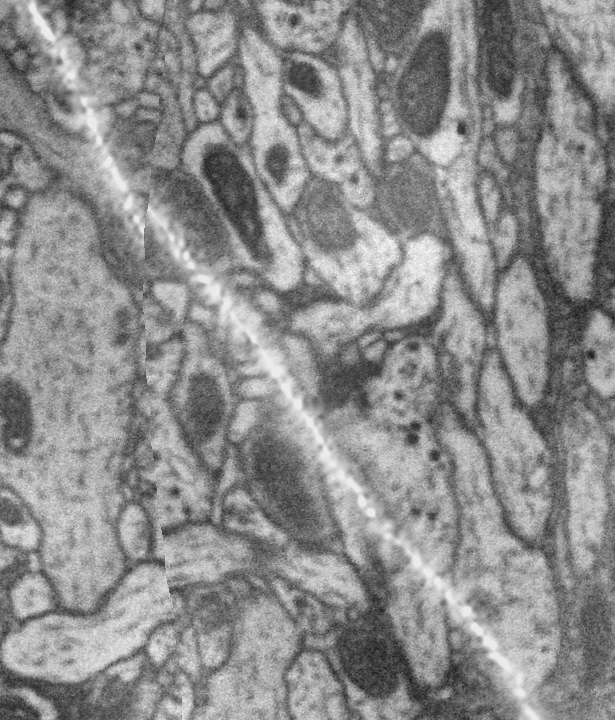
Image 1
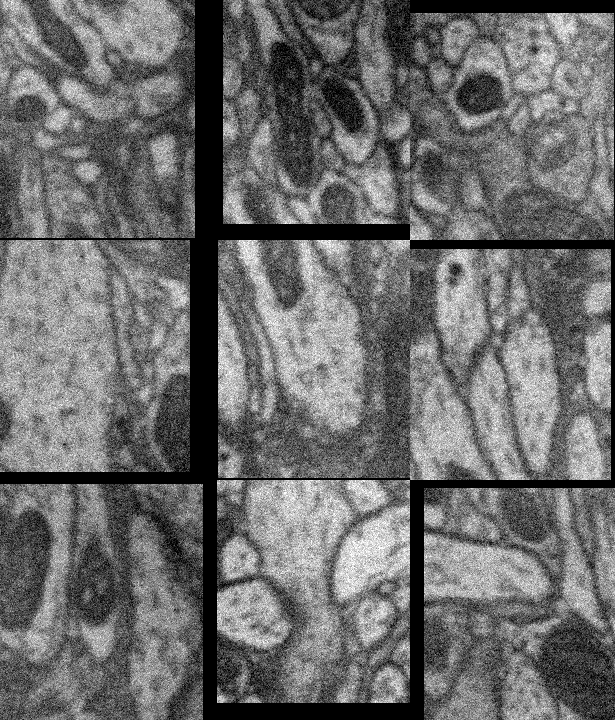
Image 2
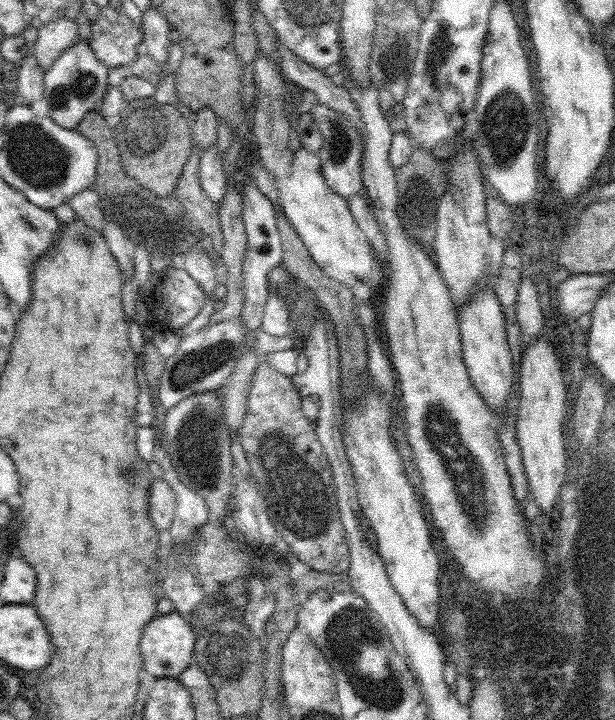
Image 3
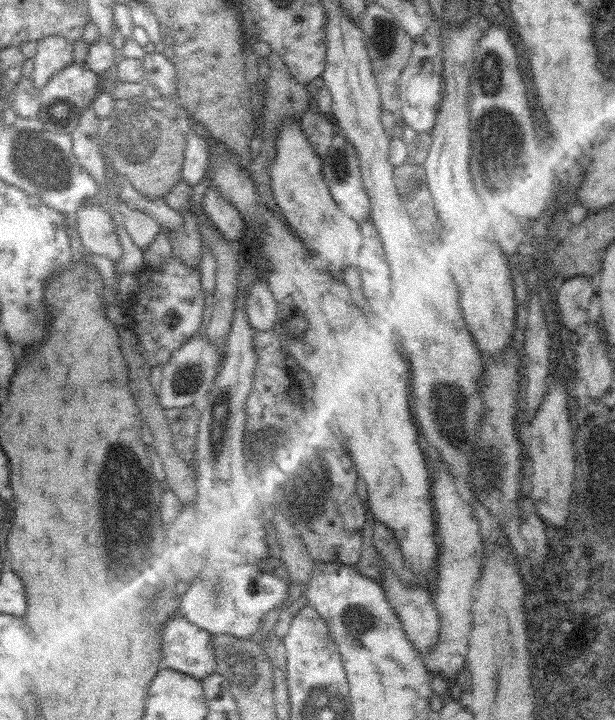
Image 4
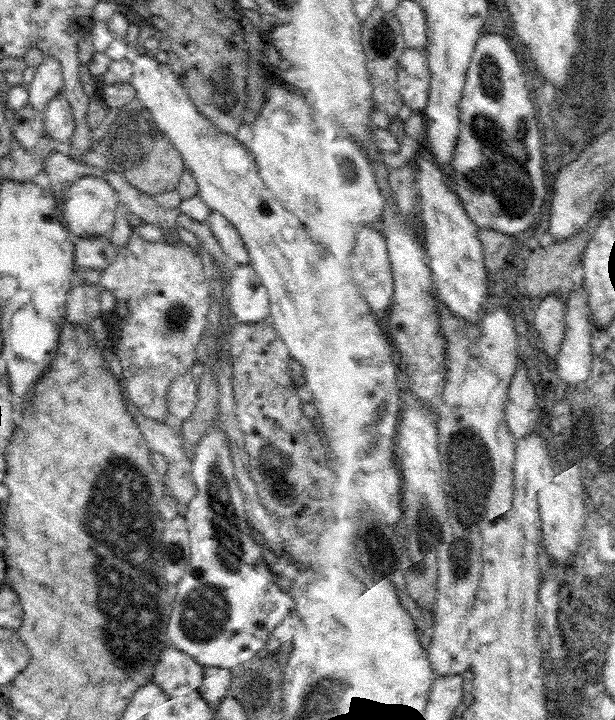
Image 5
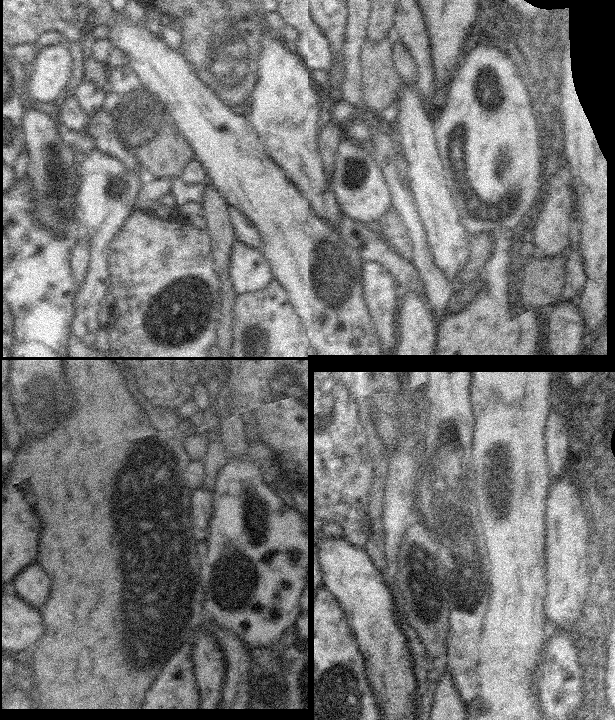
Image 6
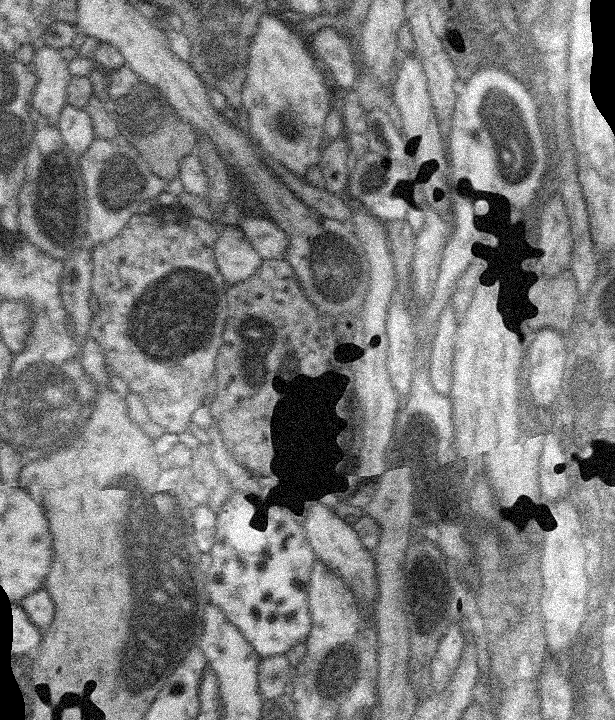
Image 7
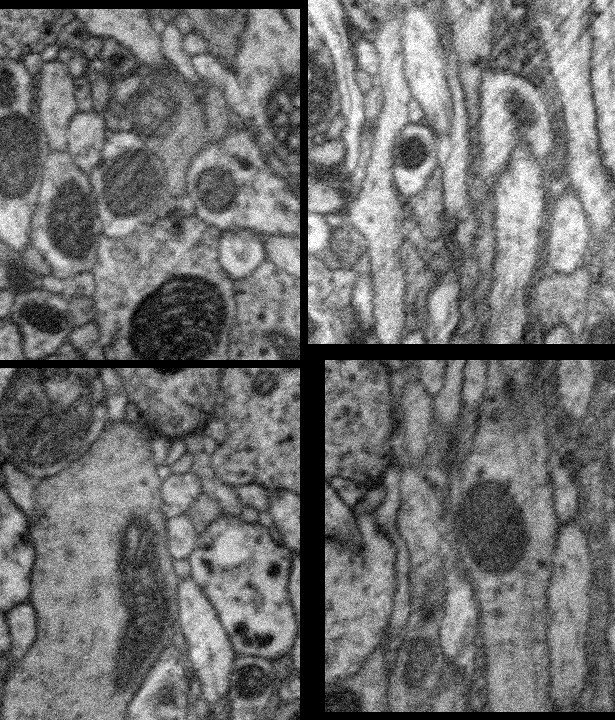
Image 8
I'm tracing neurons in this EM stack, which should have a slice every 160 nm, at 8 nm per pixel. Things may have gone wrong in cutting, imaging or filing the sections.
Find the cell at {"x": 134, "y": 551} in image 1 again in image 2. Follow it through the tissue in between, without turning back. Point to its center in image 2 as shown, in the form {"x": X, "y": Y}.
{"x": 369, "y": 494}

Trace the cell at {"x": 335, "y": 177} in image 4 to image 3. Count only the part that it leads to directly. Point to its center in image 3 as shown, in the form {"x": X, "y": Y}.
{"x": 341, "y": 157}

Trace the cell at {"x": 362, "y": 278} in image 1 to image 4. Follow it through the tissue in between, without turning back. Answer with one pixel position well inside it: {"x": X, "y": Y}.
{"x": 332, "y": 236}

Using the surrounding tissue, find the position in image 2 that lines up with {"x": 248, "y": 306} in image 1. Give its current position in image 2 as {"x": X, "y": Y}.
{"x": 41, "y": 84}

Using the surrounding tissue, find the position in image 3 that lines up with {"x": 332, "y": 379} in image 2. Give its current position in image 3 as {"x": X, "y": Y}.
{"x": 525, "y": 622}

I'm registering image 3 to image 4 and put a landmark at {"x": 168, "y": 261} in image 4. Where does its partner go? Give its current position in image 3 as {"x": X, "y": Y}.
{"x": 175, "y": 255}

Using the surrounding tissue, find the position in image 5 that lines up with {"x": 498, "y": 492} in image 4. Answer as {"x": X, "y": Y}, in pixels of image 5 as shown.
{"x": 479, "y": 498}

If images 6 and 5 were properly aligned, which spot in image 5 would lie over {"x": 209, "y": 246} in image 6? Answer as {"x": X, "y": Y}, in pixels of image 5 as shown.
{"x": 206, "y": 260}

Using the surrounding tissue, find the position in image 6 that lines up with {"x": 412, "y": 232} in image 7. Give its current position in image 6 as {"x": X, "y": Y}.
{"x": 406, "y": 229}

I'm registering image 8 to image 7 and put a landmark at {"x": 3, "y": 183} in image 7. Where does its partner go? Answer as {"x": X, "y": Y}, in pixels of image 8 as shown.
{"x": 8, "y": 191}

